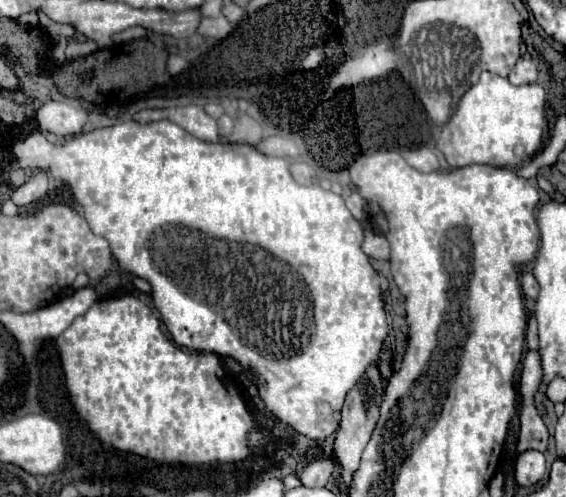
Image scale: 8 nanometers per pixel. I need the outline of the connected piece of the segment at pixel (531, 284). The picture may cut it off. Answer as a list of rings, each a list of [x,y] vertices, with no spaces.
[[[525,274],[523,278],[521,278],[521,286],[523,286],[523,292],[525,292],[525,296],[529,296],[529,298],[537,298],[537,294],[539,294],[539,286],[537,286],[537,280],[533,278],[533,276],[529,276],[529,274]]]

